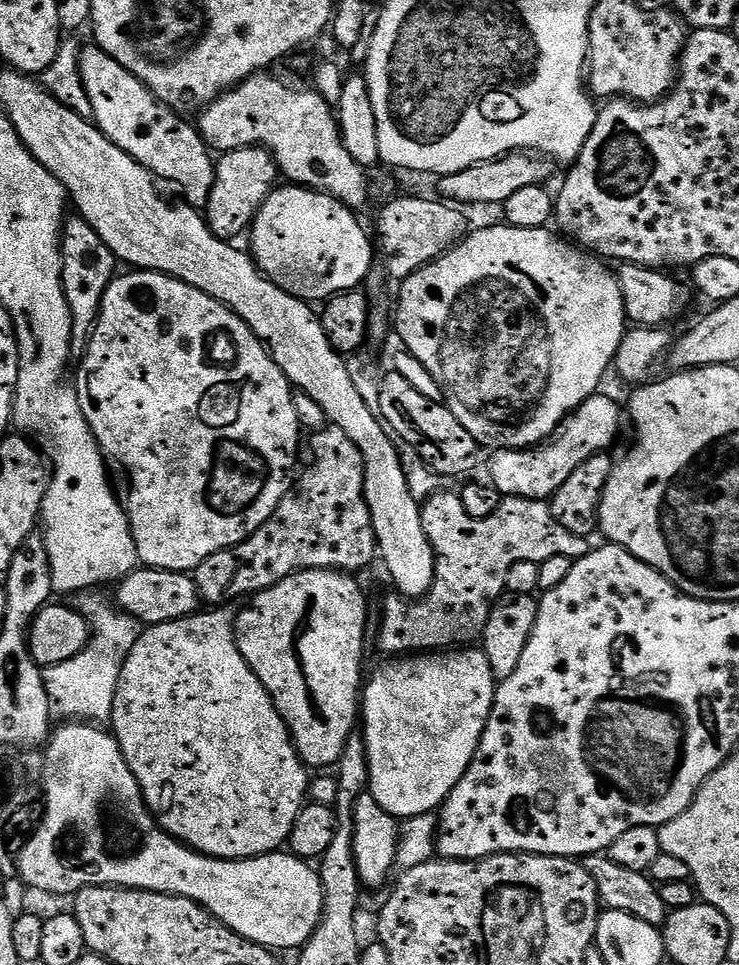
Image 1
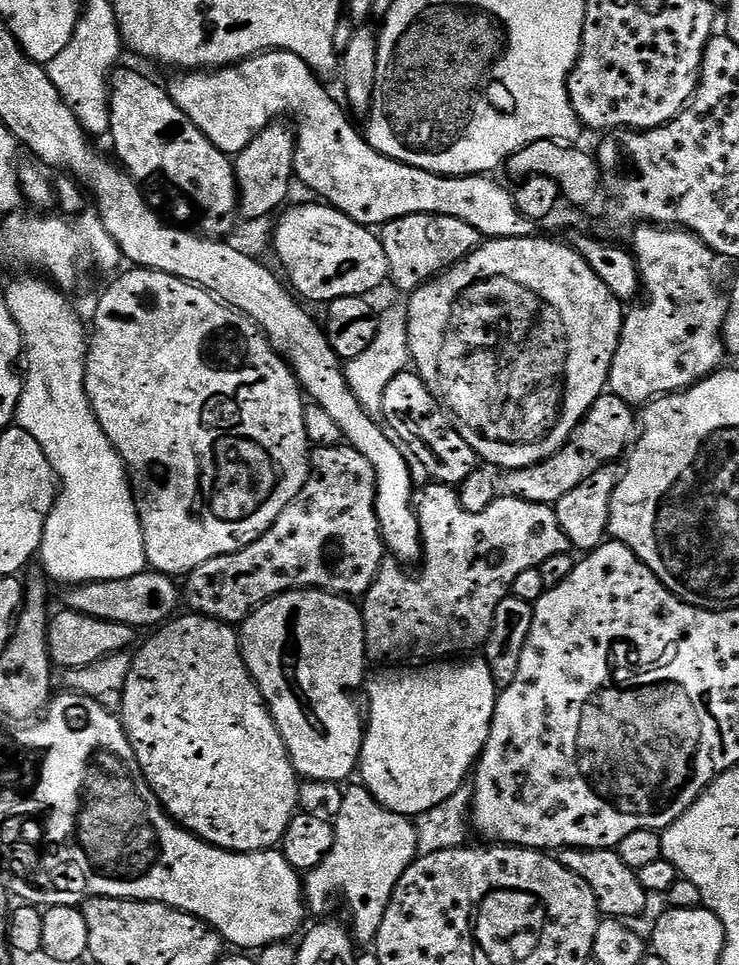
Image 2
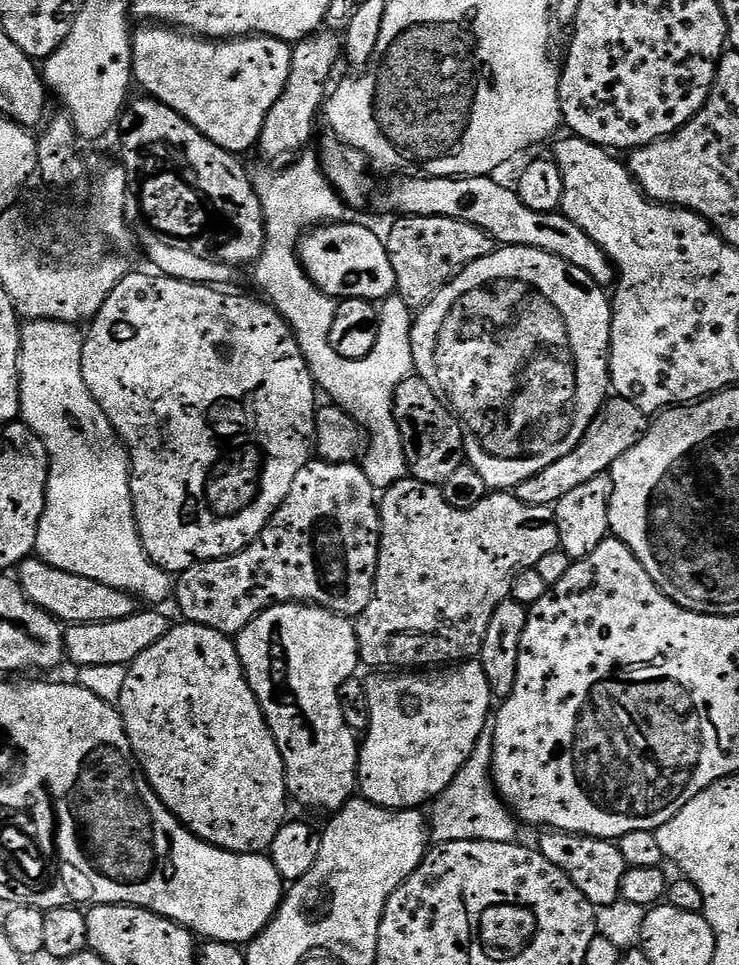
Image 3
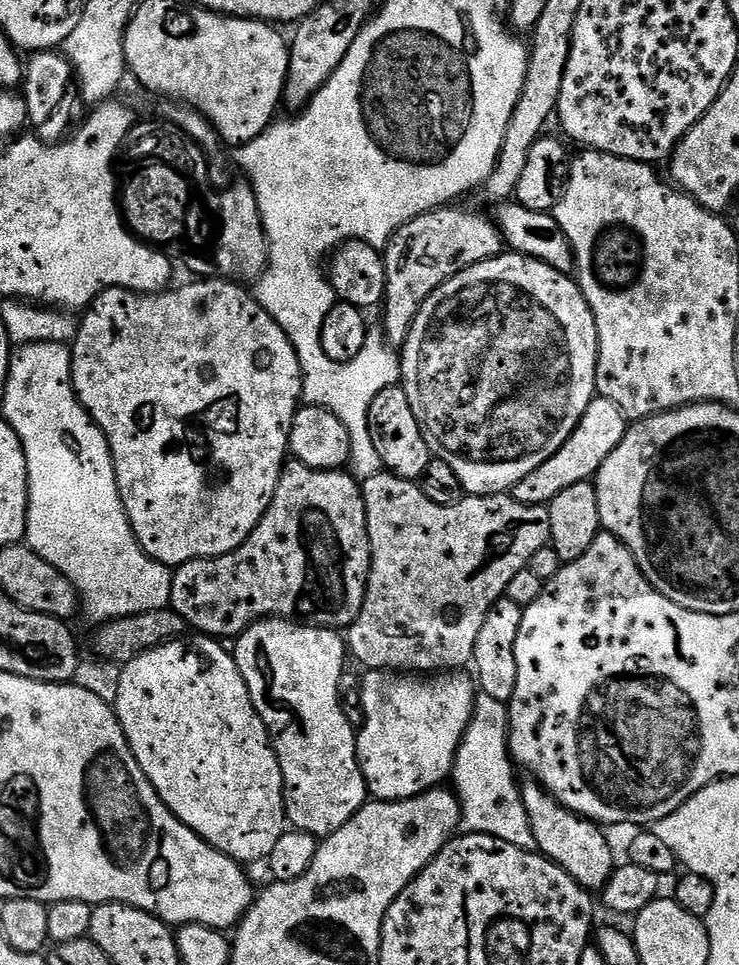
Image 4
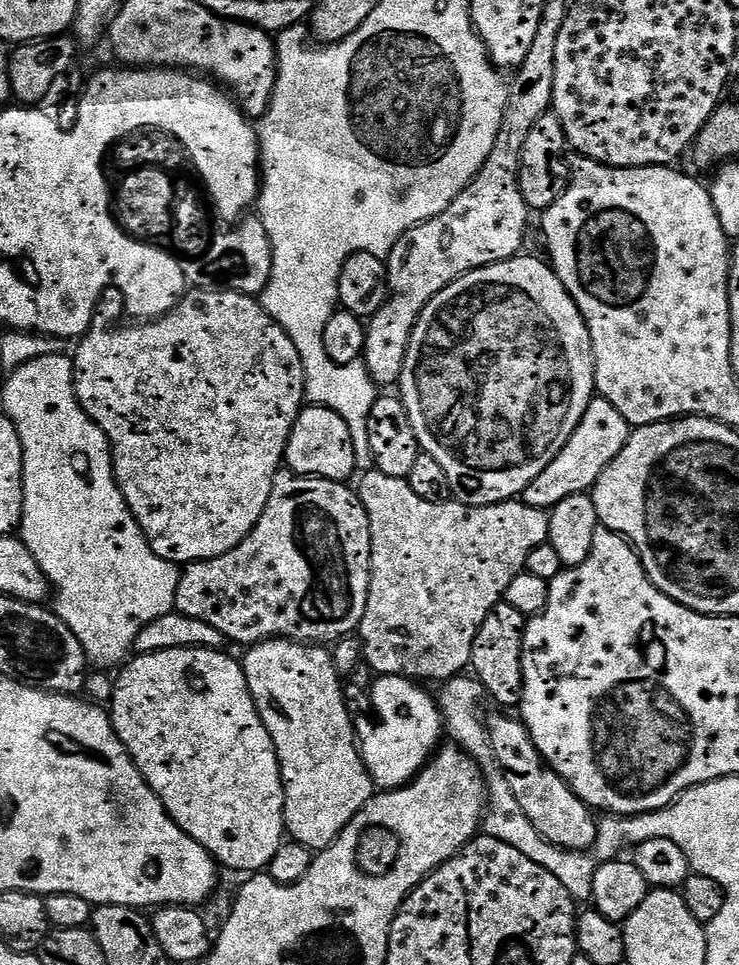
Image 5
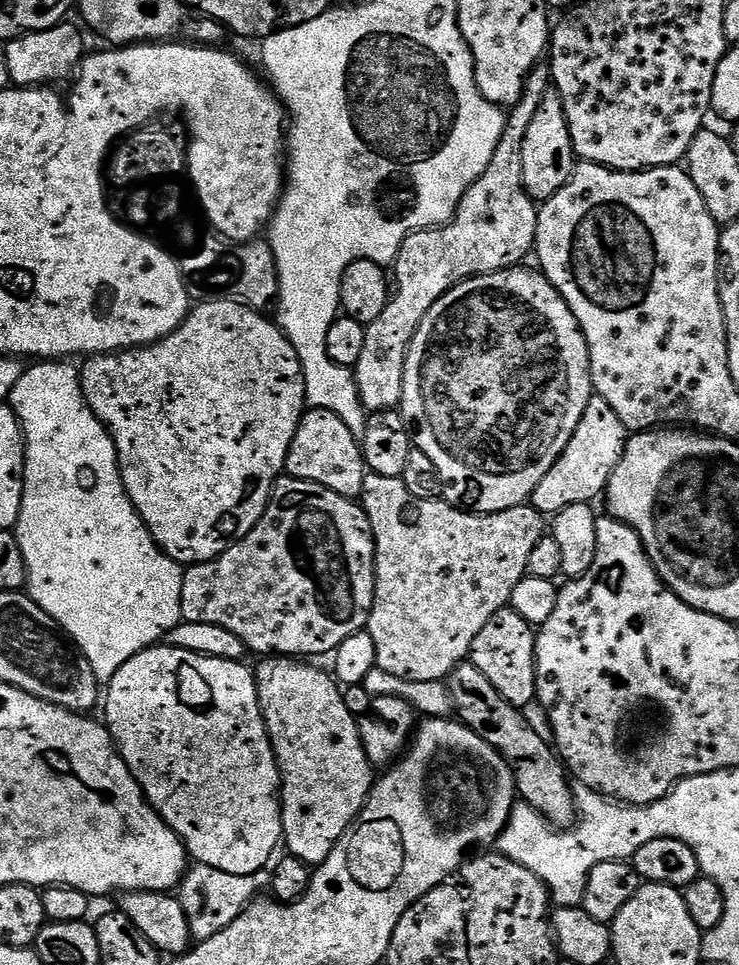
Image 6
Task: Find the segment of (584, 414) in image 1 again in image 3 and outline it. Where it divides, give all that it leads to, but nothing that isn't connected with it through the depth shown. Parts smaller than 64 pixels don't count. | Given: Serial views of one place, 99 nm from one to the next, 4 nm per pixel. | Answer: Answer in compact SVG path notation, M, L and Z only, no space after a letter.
M613 395L596 413L585 430L584 437L578 442L578 446L574 446L565 456L558 458L558 462L546 466L530 479L517 484L514 494L523 504L556 505L559 500L566 498L566 494L570 494L570 490L582 486L582 482L590 482L590 478L605 475L617 460L629 455L635 449L632 448L635 444L637 447L645 428L645 413L640 412L638 406L623 400L621 396Z

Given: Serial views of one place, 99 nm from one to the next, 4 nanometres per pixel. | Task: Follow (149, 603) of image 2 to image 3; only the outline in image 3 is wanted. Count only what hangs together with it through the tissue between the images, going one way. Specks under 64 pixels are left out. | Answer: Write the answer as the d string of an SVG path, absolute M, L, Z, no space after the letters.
M39 558L23 560L18 566L18 579L30 602L68 626L114 622L135 616L138 611L137 597L130 593L106 586L102 582L94 582L90 578L82 578L78 574L70 574L66 570L58 570Z

